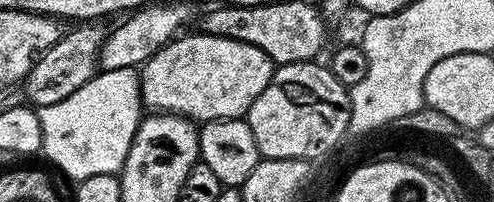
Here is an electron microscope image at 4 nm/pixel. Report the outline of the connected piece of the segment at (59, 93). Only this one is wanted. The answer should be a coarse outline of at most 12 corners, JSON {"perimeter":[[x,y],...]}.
{"perimeter":[[69,30],[34,60],[23,91],[56,105],[99,67],[105,31]]}

